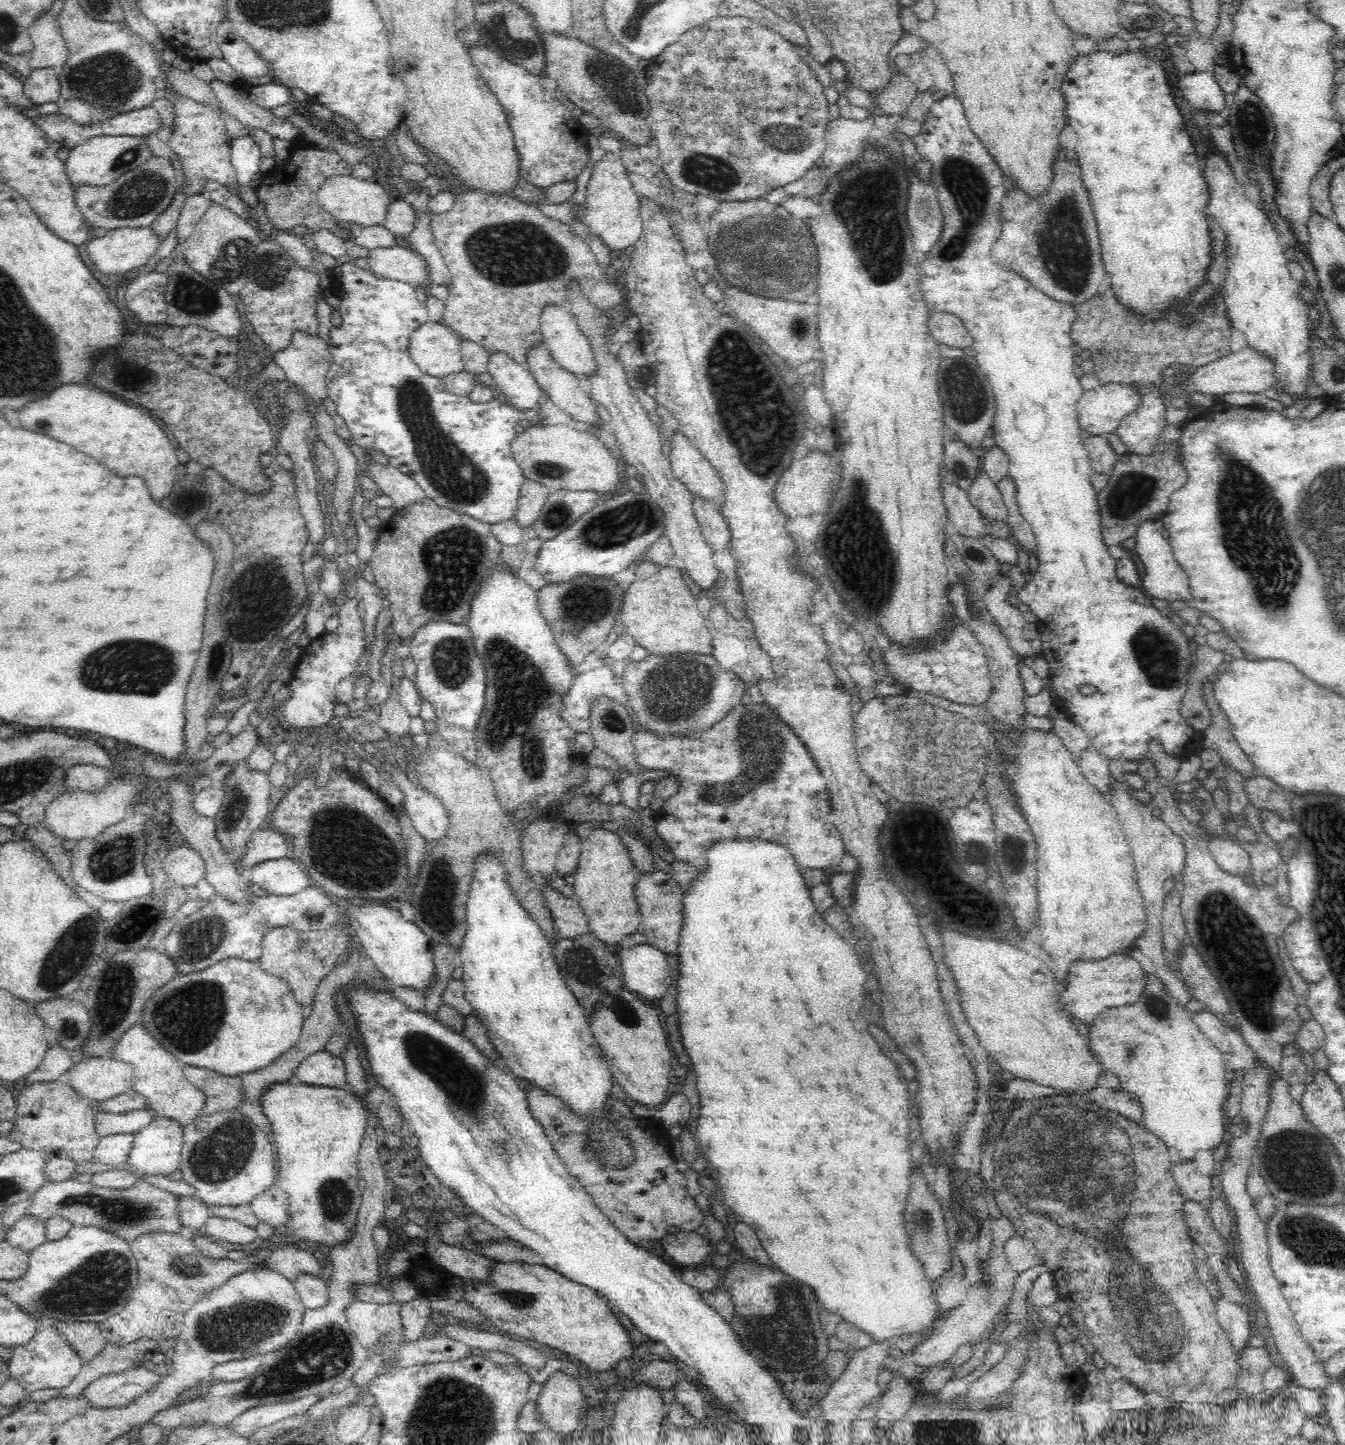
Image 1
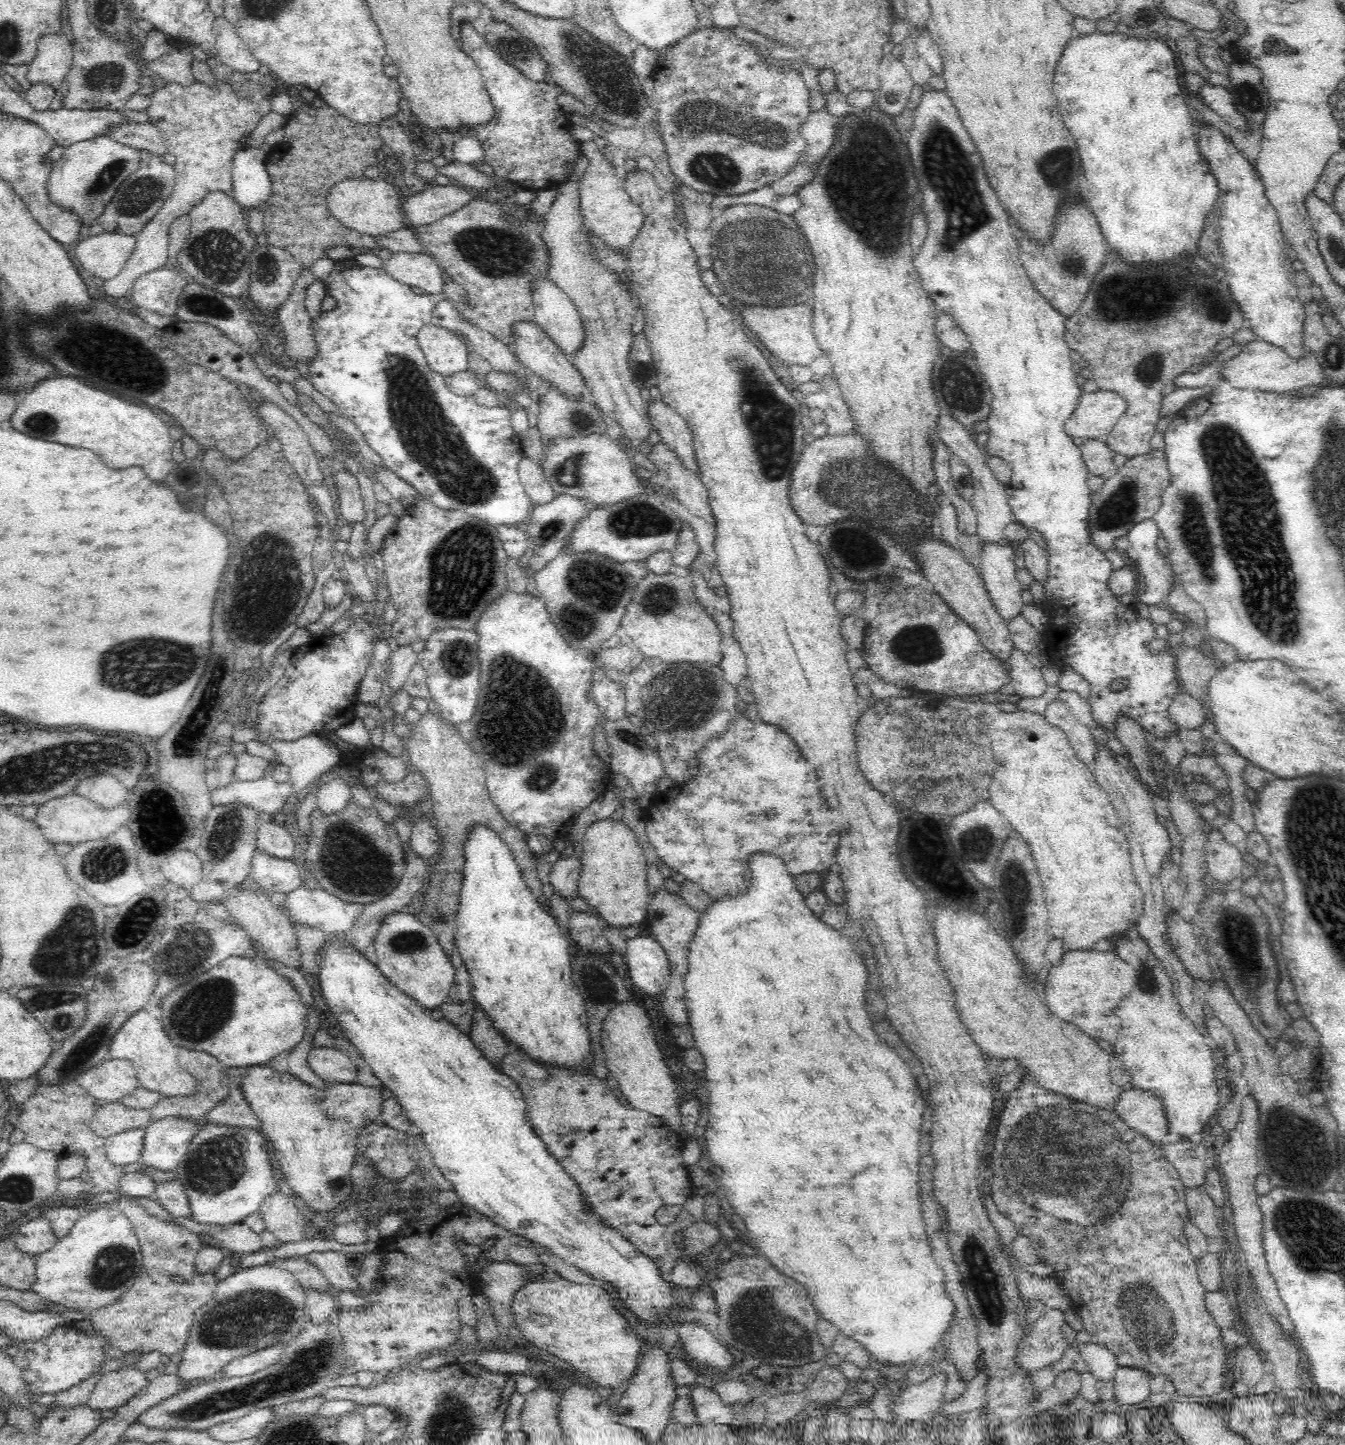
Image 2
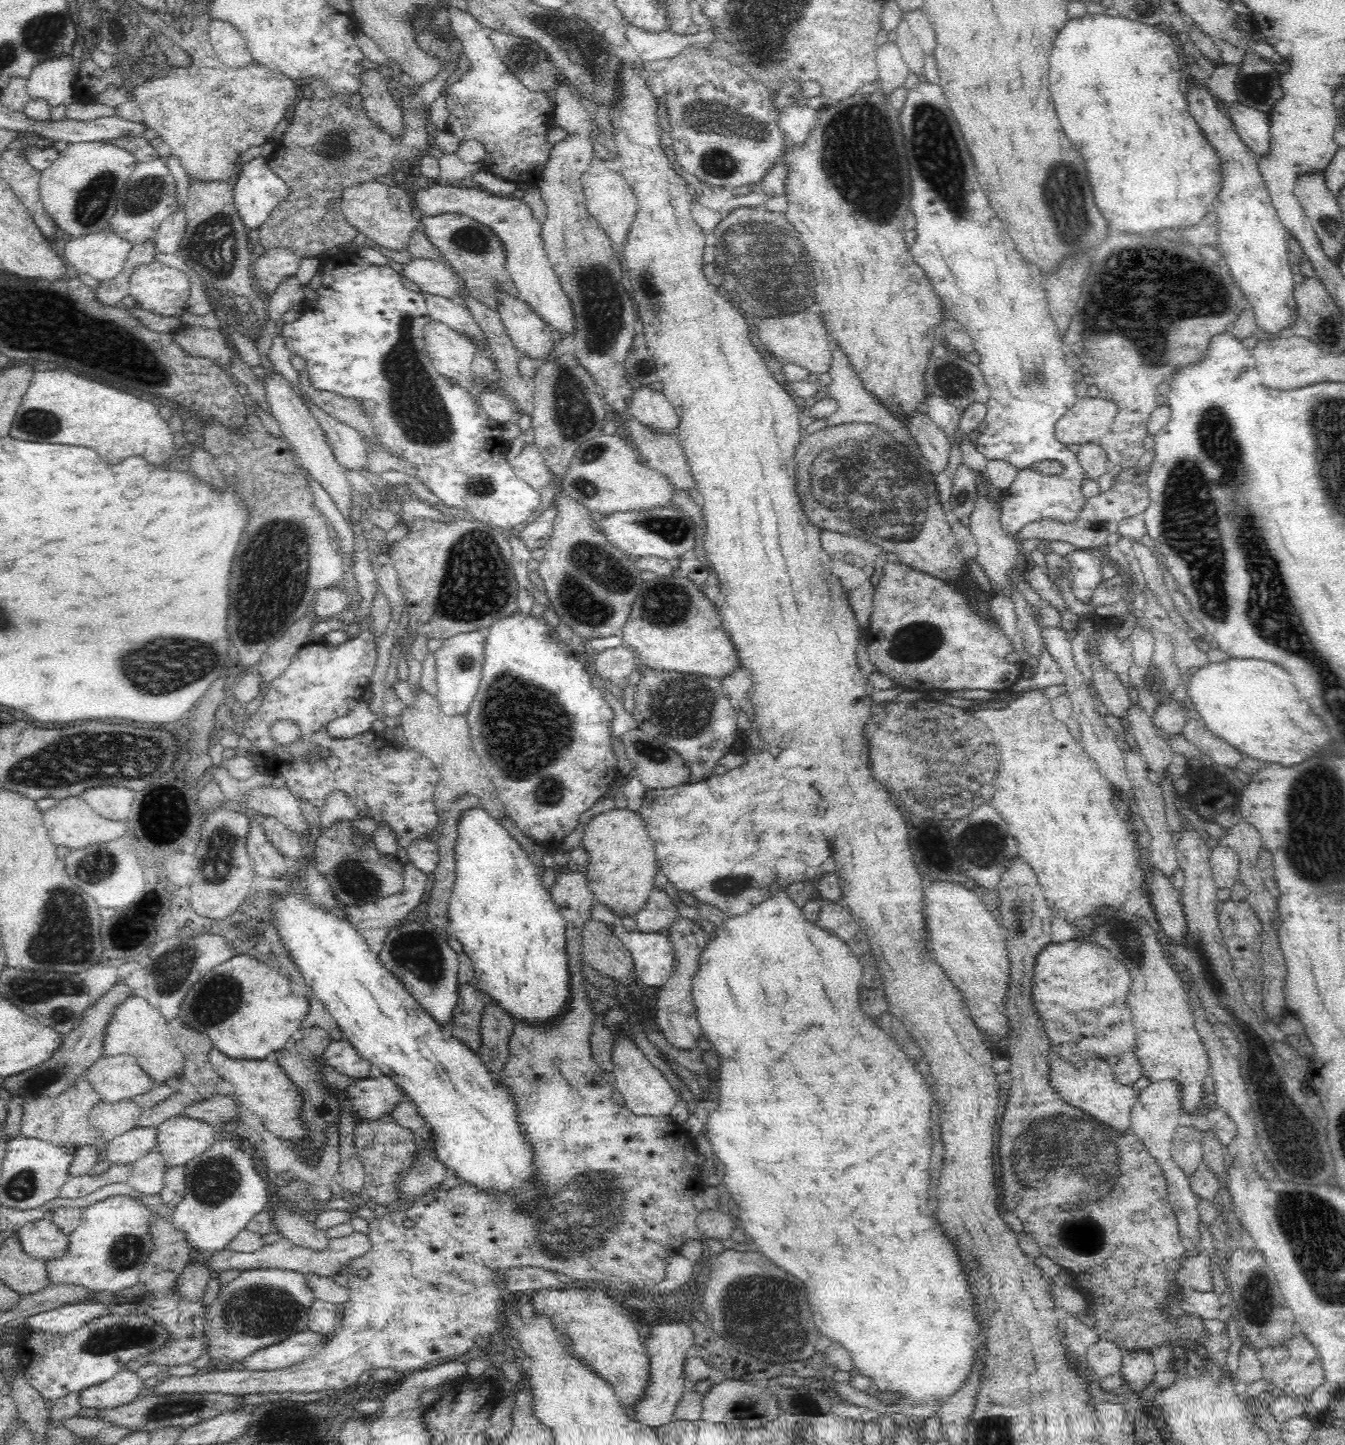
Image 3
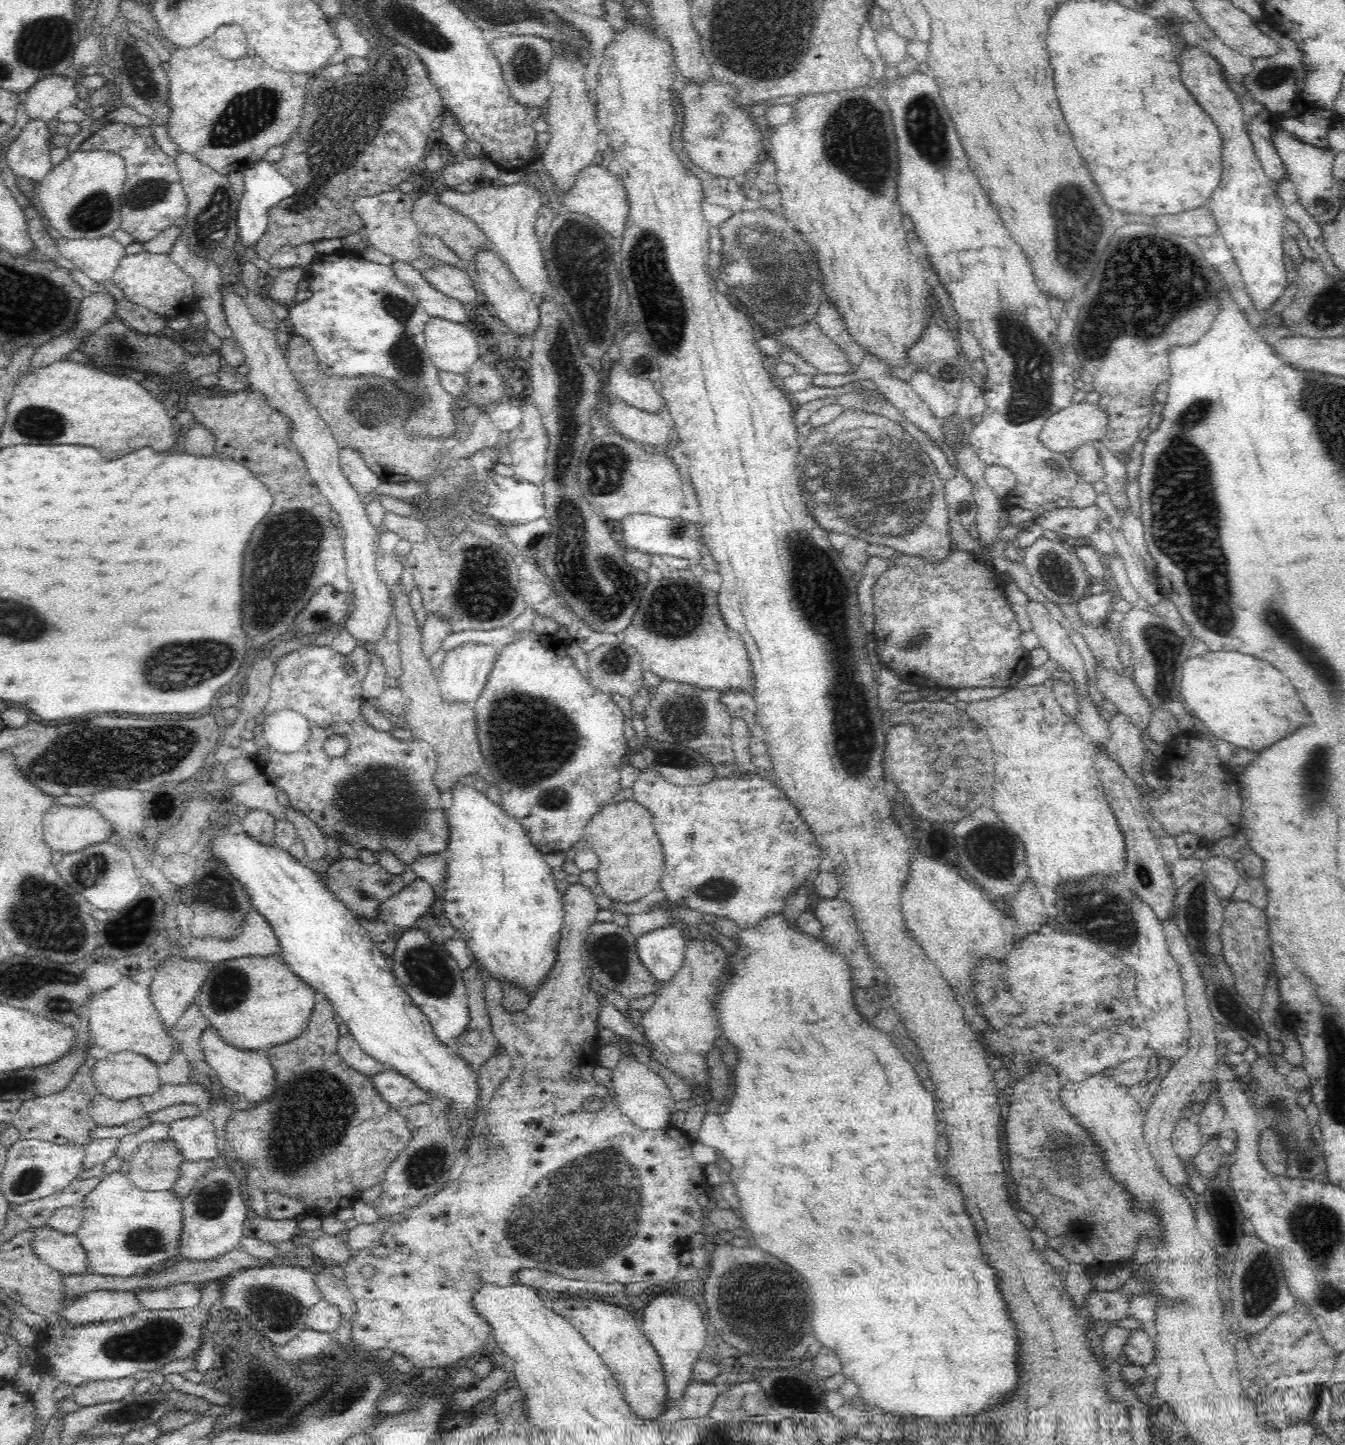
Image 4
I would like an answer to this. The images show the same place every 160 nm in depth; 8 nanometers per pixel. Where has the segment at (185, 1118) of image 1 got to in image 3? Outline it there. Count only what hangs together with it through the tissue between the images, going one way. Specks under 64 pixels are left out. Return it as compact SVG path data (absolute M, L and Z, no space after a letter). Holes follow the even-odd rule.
M132 994L118 1002L104 1028L102 1048L104 1056L129 1054L155 1082L166 1082L170 1076L180 1076L184 1055L176 1046L177 1039L171 1032L172 1025L144 998Z

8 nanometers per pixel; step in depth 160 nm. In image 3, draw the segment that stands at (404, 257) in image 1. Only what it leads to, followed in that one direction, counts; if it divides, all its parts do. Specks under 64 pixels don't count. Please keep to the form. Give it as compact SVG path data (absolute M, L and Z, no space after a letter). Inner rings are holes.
M414 259L414 262L405 264L403 267L403 274L418 285L422 293L456 301L462 300L465 296L461 280L444 261Z

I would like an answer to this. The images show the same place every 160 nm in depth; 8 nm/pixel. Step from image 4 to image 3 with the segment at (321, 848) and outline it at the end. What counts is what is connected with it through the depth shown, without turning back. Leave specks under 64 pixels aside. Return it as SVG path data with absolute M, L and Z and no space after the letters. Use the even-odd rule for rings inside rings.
M268 785L248 791L247 802L241 805L241 810L245 809L273 816L307 840L316 836L316 831L302 814L299 800L286 787L276 789Z

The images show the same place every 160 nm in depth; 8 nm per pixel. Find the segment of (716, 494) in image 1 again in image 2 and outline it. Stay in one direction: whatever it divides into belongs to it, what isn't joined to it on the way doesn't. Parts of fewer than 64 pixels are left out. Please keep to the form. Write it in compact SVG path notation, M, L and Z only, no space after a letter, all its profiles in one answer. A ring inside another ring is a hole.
M662 400L646 404L646 417L650 419L652 430L657 430L660 442L673 450L684 466L698 475L698 465L694 460L692 433L687 422L671 406Z

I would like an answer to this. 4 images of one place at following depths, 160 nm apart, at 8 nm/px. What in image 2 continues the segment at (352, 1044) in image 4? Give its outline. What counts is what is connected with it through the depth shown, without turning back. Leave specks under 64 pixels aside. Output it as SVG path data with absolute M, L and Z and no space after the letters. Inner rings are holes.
M313 1047L307 1061L310 1068L330 1084L355 1082L358 1074L342 1047Z

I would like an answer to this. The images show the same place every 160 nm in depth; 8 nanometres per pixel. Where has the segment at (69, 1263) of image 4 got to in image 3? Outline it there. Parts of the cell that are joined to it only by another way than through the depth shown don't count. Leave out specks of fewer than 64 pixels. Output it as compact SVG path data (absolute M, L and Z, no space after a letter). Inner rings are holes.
M44 1219L30 1222L26 1227L22 1227L17 1235L24 1253L44 1262L64 1259L70 1248L69 1235Z

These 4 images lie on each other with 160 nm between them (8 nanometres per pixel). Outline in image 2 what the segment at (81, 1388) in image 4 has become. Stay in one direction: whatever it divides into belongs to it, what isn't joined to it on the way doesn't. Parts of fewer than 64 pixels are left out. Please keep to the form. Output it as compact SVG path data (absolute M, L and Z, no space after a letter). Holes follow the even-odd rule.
M134 1366L104 1373L87 1400L87 1405L94 1410L113 1409L126 1404L148 1383L145 1374Z

